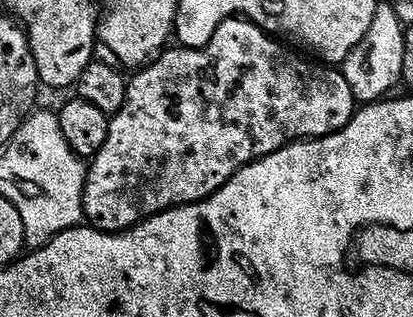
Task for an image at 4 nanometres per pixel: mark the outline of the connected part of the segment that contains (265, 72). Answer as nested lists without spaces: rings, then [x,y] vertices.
[[[230,18],[217,27],[215,34],[202,48],[170,47],[162,51],[148,66],[136,73],[134,80],[128,81],[125,90],[125,101],[120,110],[110,119],[109,136],[104,146],[92,157],[93,165],[89,168],[89,177],[85,180],[85,215],[88,223],[100,228],[106,234],[120,234],[126,228],[140,224],[146,216],[155,212],[163,212],[167,208],[176,208],[179,204],[191,204],[212,196],[222,184],[226,184],[243,164],[271,154],[275,150],[306,138],[320,138],[338,132],[352,118],[355,111],[355,97],[351,86],[347,86],[344,75],[340,71],[320,63],[308,64],[301,56],[296,56],[289,48],[276,44],[274,37],[266,32],[260,24],[244,18]]]

